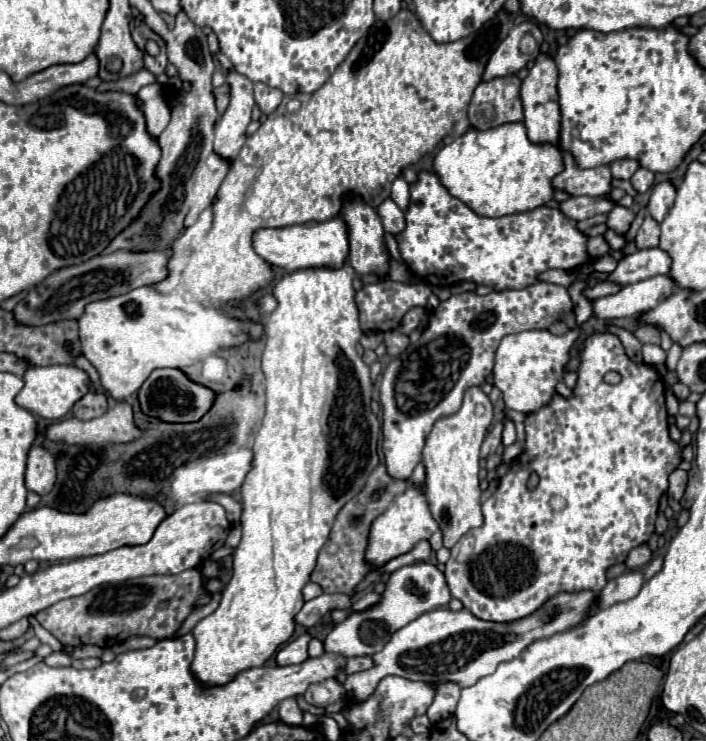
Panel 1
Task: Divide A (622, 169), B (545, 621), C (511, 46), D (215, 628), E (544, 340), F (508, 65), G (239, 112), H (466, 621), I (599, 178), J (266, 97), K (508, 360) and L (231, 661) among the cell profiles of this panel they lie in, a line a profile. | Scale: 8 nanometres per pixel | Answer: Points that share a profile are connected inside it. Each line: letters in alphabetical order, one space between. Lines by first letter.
A
B H
C F
D L
E K
G
I
J

